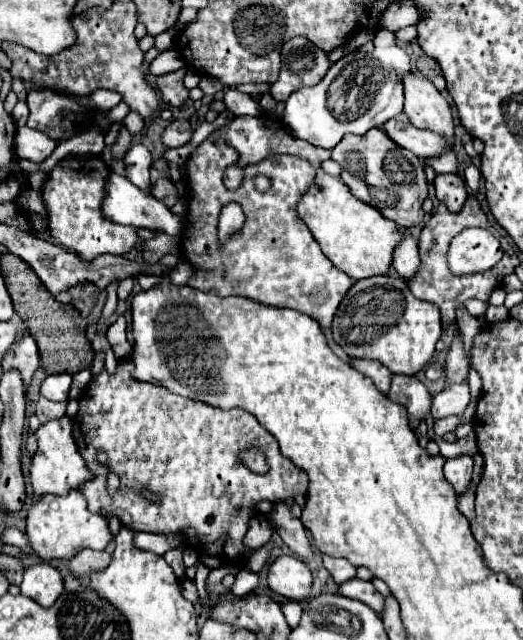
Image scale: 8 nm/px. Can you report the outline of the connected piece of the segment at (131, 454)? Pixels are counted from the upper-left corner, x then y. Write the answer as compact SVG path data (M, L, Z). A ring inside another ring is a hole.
M128 359L118 363L116 375L108 375L102 371L96 381L88 385L88 389L80 397L80 409L74 417L74 439L78 441L78 449L84 455L94 479L80 487L80 493L86 497L90 511L102 515L118 515L120 523L134 529L134 531L148 531L148 533L182 533L186 525L192 525L200 541L196 545L198 551L210 555L222 555L224 563L242 563L246 549L244 549L244 535L248 529L248 519L252 517L252 505L256 501L278 501L290 499L296 493L308 491L308 475L296 467L288 457L282 455L278 441L254 419L254 415L242 409L214 409L206 403L192 401L188 397L174 395L164 387L156 387L150 383L134 383L132 379L132 363ZM246 447L258 447L264 451L270 471L266 475L250 473L240 461L238 453ZM104 451L110 459L108 467L96 461L96 455ZM108 471L116 471L120 475L120 489L114 497L106 491L106 475ZM140 489L150 489L160 501L148 501L138 495Z

